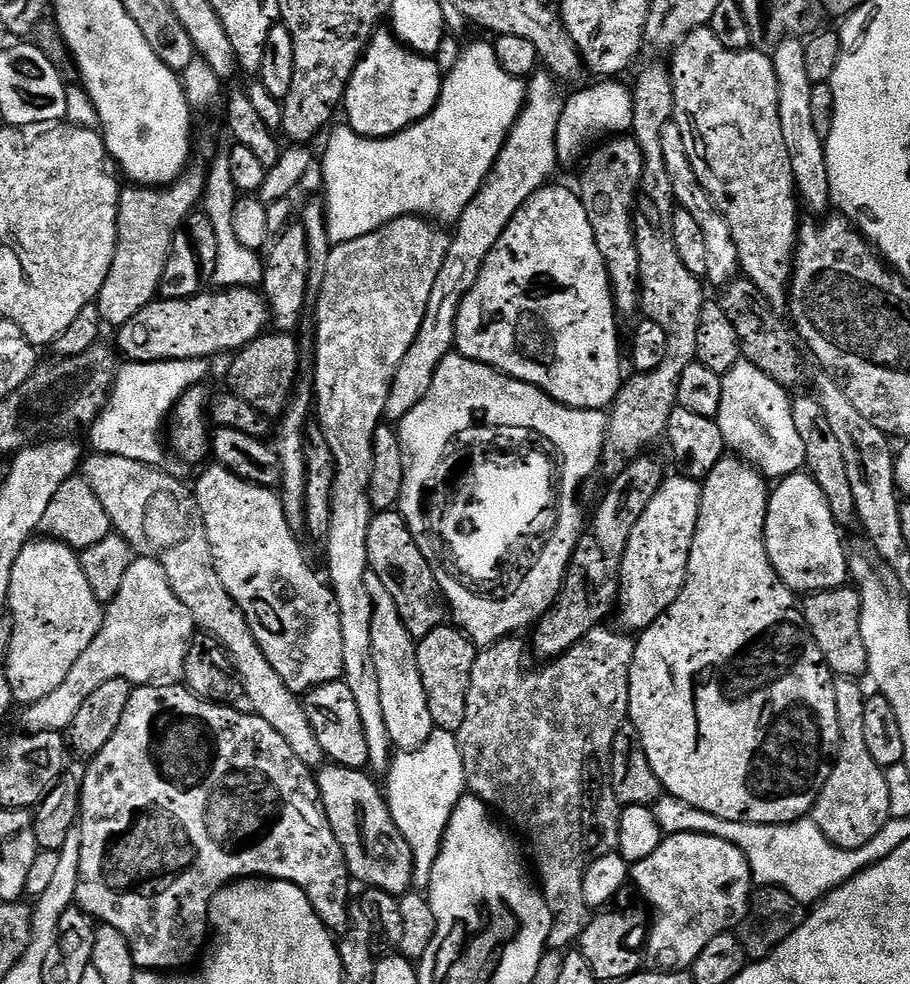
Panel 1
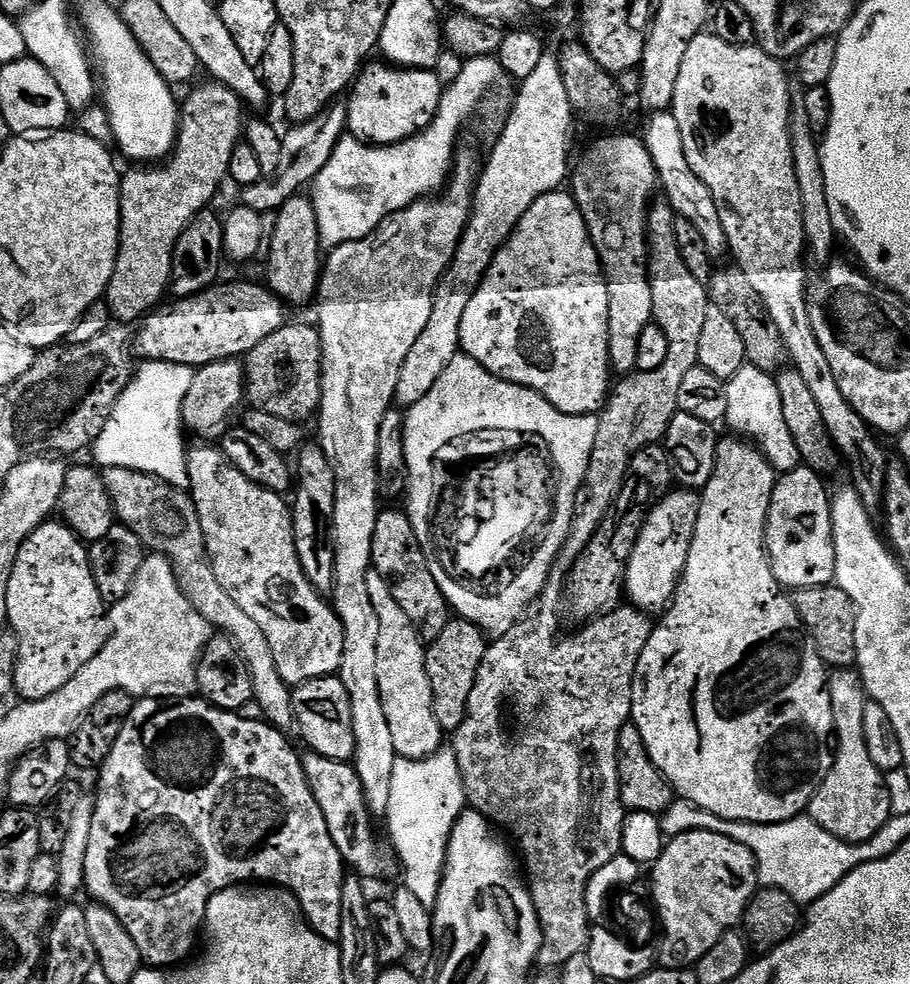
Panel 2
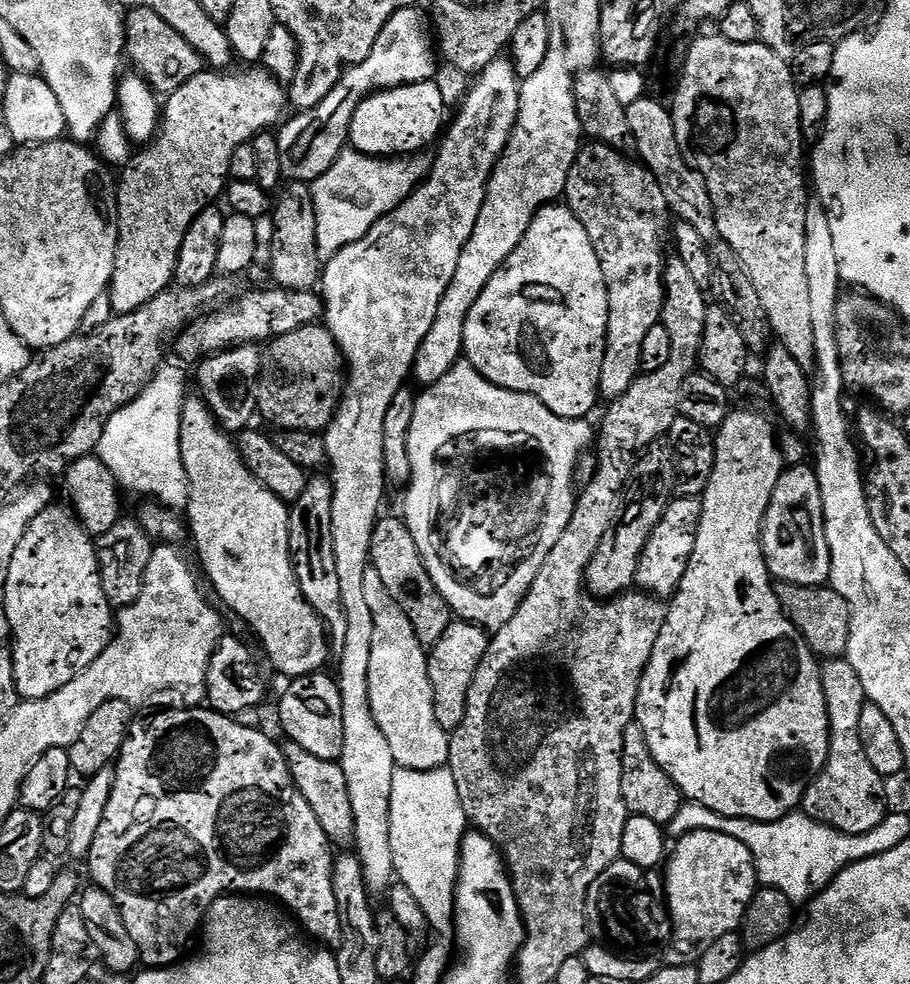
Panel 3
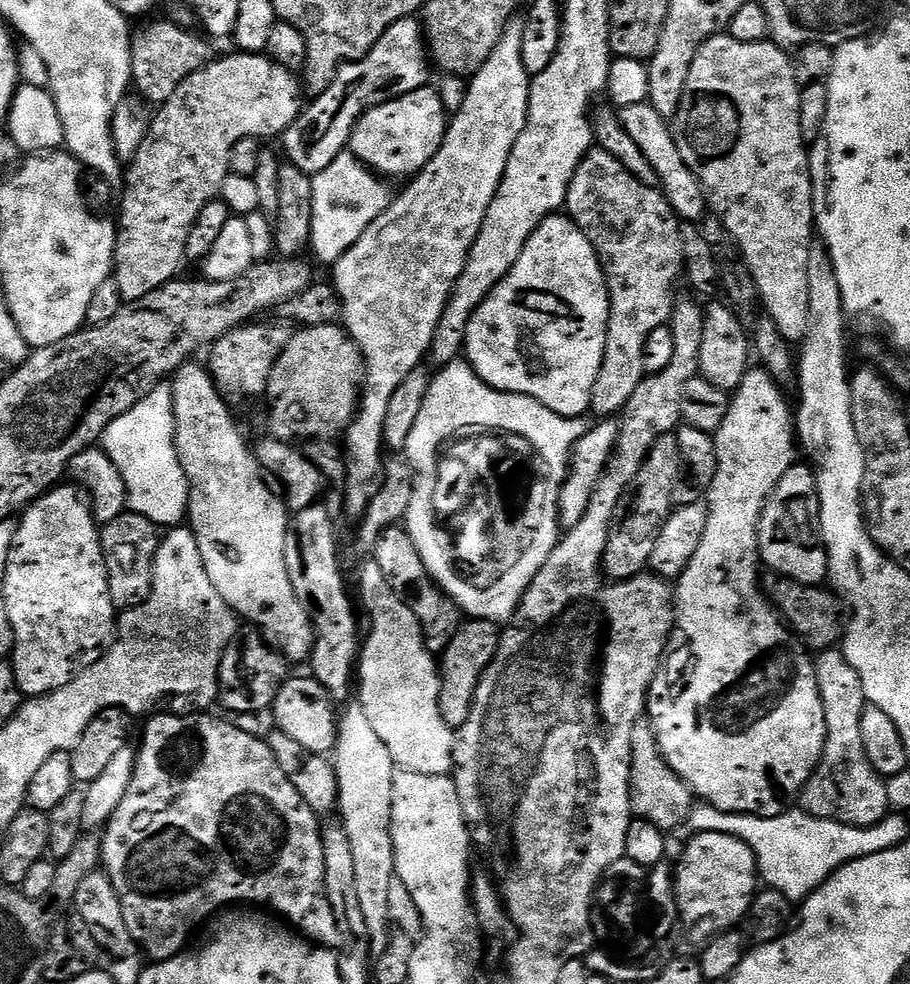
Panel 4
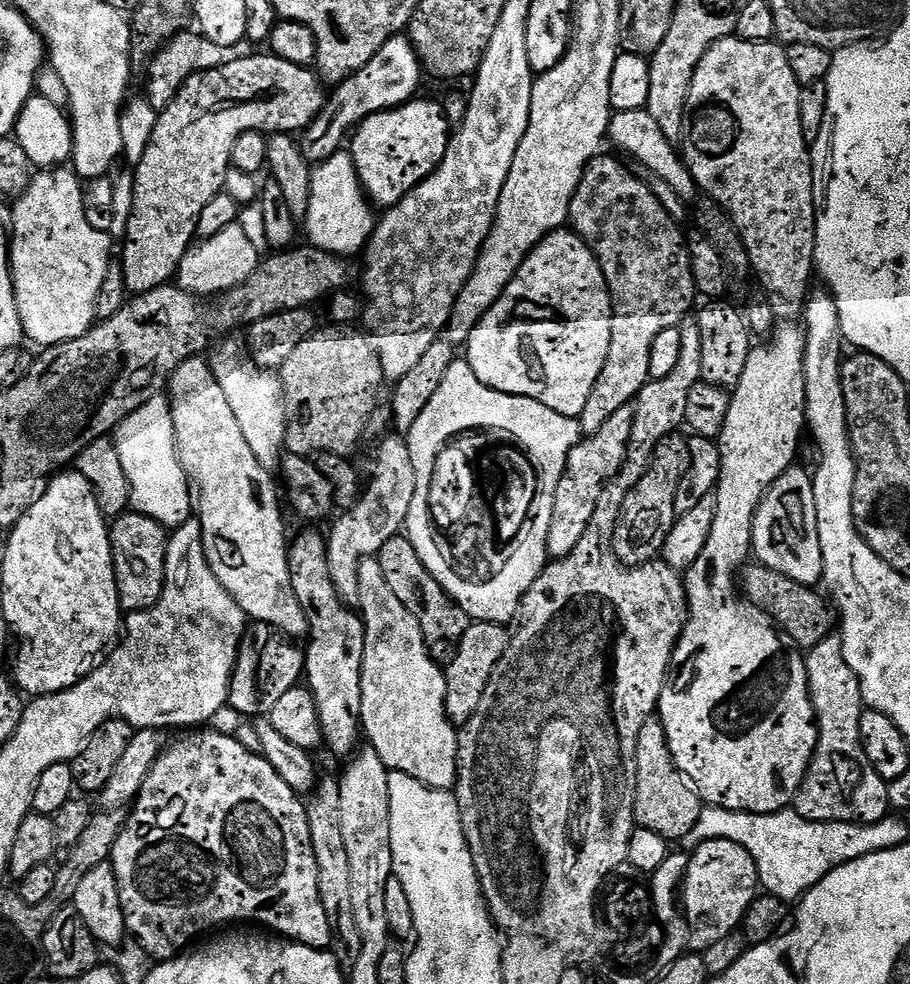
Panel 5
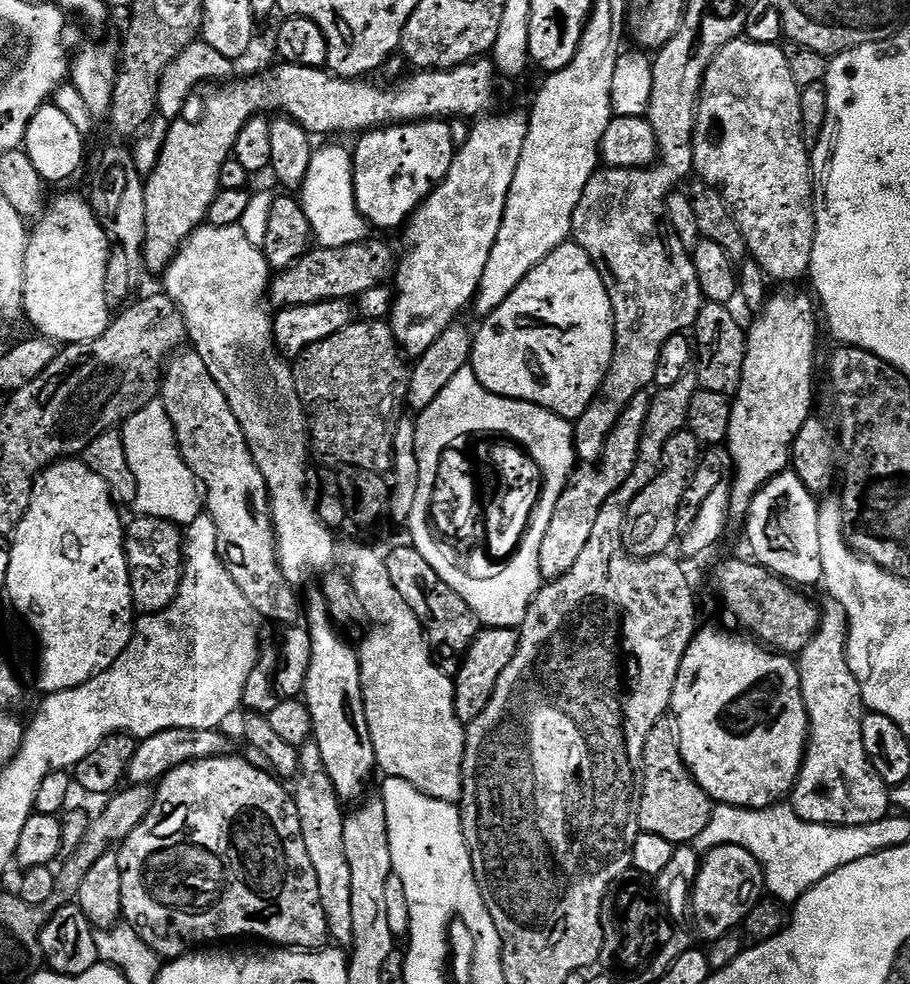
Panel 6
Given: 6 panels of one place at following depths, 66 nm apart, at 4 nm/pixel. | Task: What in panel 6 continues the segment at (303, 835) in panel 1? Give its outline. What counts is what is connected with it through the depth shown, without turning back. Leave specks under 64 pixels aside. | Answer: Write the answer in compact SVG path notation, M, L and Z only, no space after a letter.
M234 755L208 757L170 769L158 781L154 803L144 822L119 845L123 919L142 938L142 942L146 942L146 946L150 946L150 950L157 952L161 958L183 956L197 946L224 942L220 940L228 940L231 936L257 936L260 939L257 941L267 942L272 946L283 946L289 950L319 950L329 943L326 914L322 910L322 898L318 898L318 874L314 874L310 854L306 854L306 842L302 842L302 822L298 822L293 793L289 789L287 792L280 785L283 783L271 771L255 769L244 760L243 755Z

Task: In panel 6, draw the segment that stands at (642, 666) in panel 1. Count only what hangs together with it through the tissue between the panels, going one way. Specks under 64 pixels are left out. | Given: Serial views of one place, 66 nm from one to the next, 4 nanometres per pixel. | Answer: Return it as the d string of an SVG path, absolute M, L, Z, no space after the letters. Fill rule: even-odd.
M784 290L781 296L775 296L775 294L767 297L766 303L763 308L760 309L756 320L747 329L748 333L748 349L746 350L746 366L742 366L742 382L740 388L736 391L736 395L732 400L732 413L730 414L730 430L728 431L728 439L726 441L726 449L728 448L727 459L730 461L730 468L736 473L730 476L730 483L732 486L732 493L730 494L730 512L729 517L740 518L747 517L750 506L754 502L754 498L761 492L763 488L770 483L774 477L779 476L781 472L785 471L789 467L792 459L792 441L795 440L798 430L802 430L802 426L813 415L812 412L812 375L816 372L816 362L814 360L814 352L816 350L816 316L818 320L818 308L814 303L811 295L803 296L800 292L788 292L792 290ZM701 627L692 637L680 663L678 678L674 682L670 712L674 717L676 737L680 740L680 753L684 759L684 765L688 767L690 774L698 782L698 786L706 790L706 794L712 801L716 804L729 804L735 808L771 808L791 797L792 789L796 786L796 779L800 776L800 767L804 765L804 749L808 747L808 711L800 685L800 669L791 655L777 652L755 639L745 638L735 631L732 632L723 632L720 628Z

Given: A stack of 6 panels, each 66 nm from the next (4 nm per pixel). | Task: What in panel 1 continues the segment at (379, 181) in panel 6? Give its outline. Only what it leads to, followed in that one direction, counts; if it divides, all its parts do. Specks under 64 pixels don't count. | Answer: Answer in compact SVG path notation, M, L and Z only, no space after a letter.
M377 30L344 91L342 112L348 115L347 127L371 140L398 134L434 110L440 100L441 83L442 73L432 58L405 48L391 31Z

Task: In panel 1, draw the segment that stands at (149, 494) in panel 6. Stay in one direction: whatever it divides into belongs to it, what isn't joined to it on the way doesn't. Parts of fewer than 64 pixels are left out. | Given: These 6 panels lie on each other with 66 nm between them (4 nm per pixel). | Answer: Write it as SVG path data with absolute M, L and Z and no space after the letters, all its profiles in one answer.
M163 360L157 364L125 363L117 371L116 382L112 386L108 404L101 410L99 418L90 426L92 444L96 447L93 449L106 456L132 458L134 462L153 466L163 465L166 444L162 439L162 429L165 427L168 413L175 408L186 390L190 390L205 379L203 376L207 374L208 366L210 366L208 360Z

